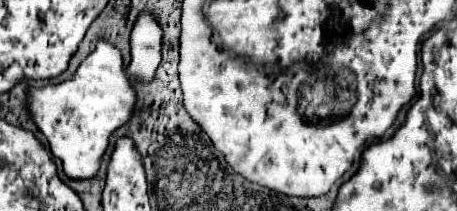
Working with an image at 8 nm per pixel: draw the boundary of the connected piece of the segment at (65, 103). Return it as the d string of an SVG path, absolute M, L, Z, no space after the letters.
M98 41L94 53L88 55L70 81L32 89L28 109L38 129L46 135L52 155L64 163L68 177L94 177L102 153L108 147L108 137L124 125L134 111L136 95L124 73L122 53L108 41Z

